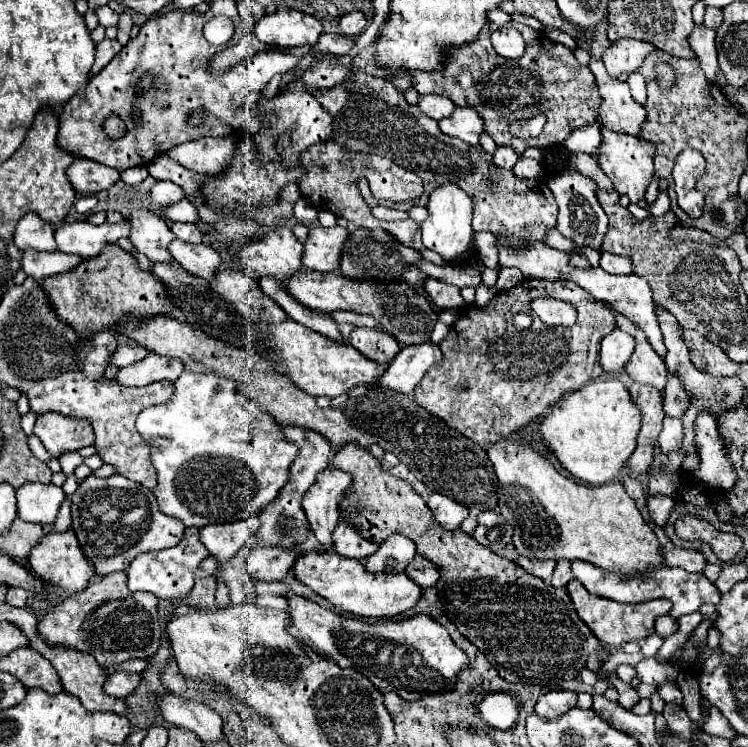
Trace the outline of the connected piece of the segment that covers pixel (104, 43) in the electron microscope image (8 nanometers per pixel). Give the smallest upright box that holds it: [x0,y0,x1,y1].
[93,38,123,74]

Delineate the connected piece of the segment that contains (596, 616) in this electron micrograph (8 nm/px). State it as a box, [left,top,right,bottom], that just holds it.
[567,580,671,646]

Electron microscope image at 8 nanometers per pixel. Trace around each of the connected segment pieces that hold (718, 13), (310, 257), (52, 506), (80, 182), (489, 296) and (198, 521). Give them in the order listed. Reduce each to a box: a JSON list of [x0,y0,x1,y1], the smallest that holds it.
[[705,8,723,30],[303,226,349,272],[17,484,65,524],[67,158,119,196],[473,284,497,308],[137,370,299,528]]

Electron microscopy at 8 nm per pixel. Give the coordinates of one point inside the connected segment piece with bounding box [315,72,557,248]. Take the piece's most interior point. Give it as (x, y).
(370, 114)

